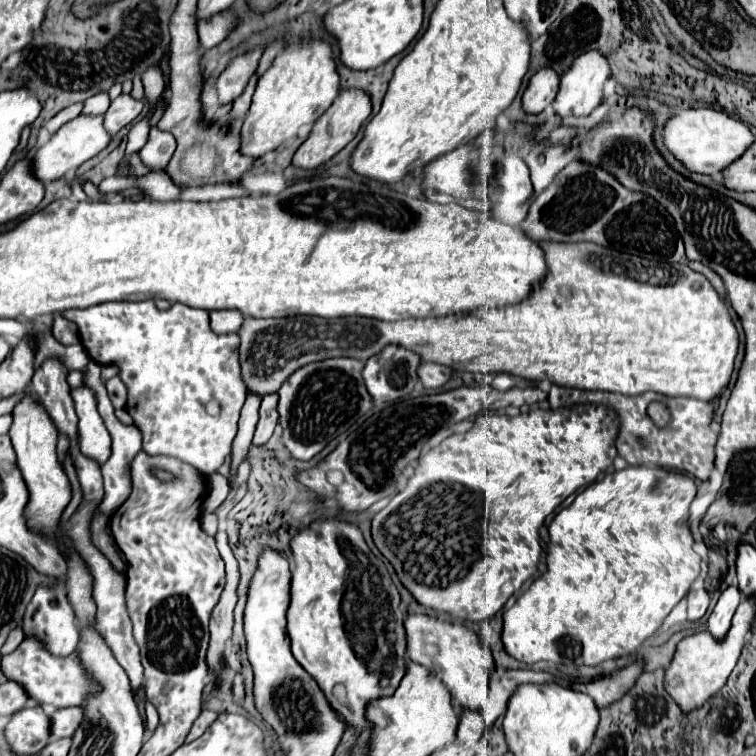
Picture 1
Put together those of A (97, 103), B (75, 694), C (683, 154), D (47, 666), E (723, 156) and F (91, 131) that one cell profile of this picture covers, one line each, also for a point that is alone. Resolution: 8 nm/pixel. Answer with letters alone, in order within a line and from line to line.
A
B D
C E
F

